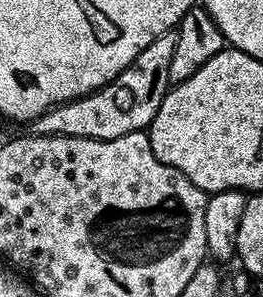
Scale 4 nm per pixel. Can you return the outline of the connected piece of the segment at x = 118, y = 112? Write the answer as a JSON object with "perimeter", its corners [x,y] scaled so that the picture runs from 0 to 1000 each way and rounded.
{"perimeter":[[[665,108],[627,111],[582,135],[582,148],[540,168],[521,202],[506,202],[498,222],[479,222],[437,273],[357,303],[327,330],[243,347],[137,397],[129,448],[430,471],[510,438],[555,441],[597,391],[597,364],[612,364],[612,337],[643,300],[643,212],[658,202],[658,162],[673,162]]]}

